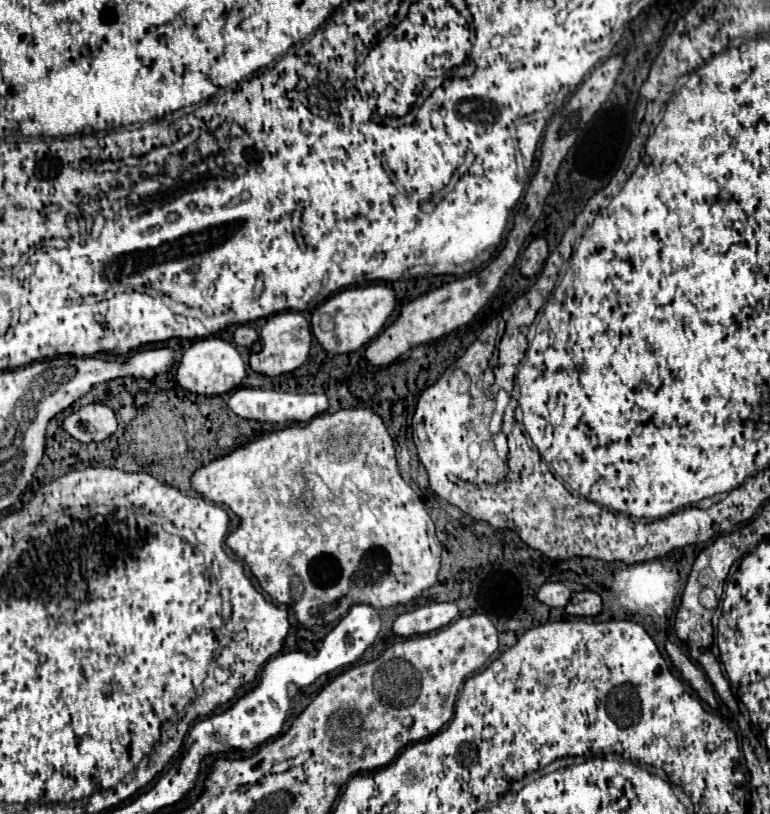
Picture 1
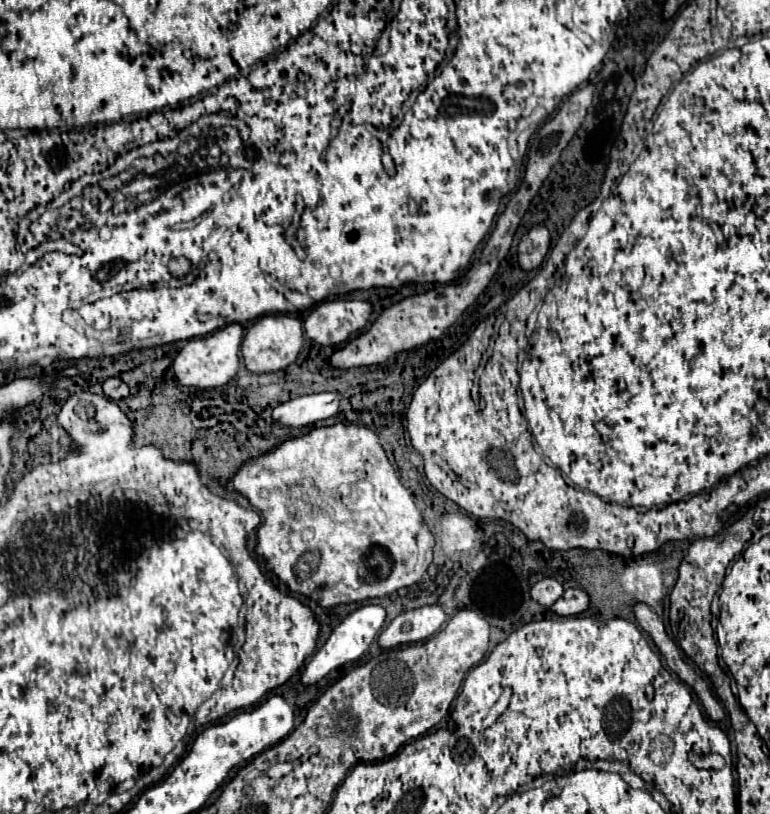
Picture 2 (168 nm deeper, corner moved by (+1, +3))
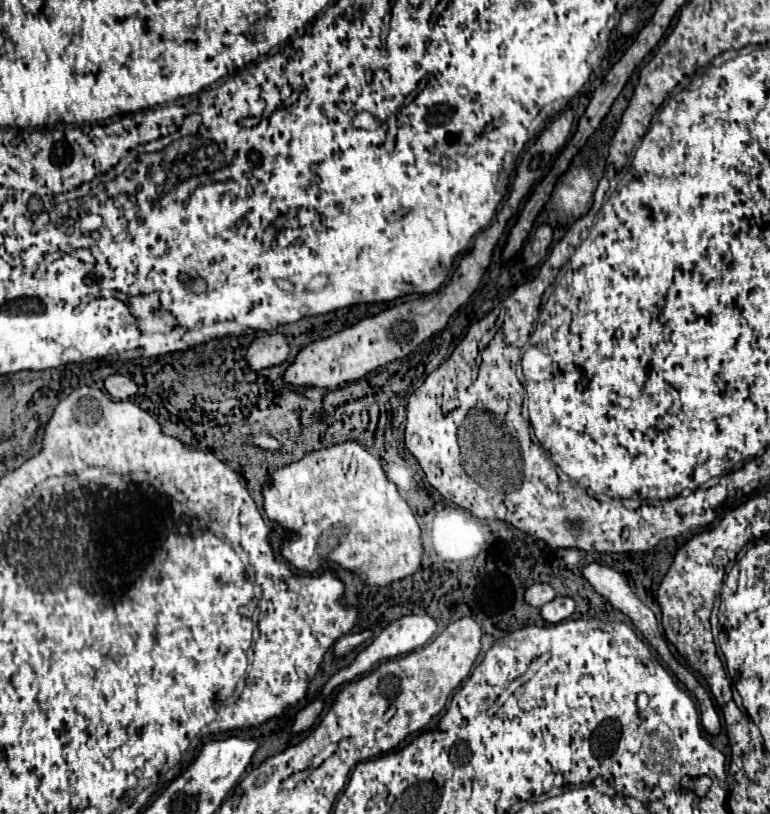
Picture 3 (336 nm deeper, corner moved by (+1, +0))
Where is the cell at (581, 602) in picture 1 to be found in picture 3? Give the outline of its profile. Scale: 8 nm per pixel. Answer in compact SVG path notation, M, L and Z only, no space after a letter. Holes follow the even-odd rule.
M555 597L555 601L549 601L541 609L541 617L549 623L561 623L569 619L575 611L575 601L571 597Z

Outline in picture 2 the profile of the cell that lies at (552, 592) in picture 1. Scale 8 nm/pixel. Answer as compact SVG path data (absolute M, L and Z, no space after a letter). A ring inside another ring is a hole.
M543 578L531 588L531 598L541 606L553 606L557 598L563 596L563 586L555 578Z

